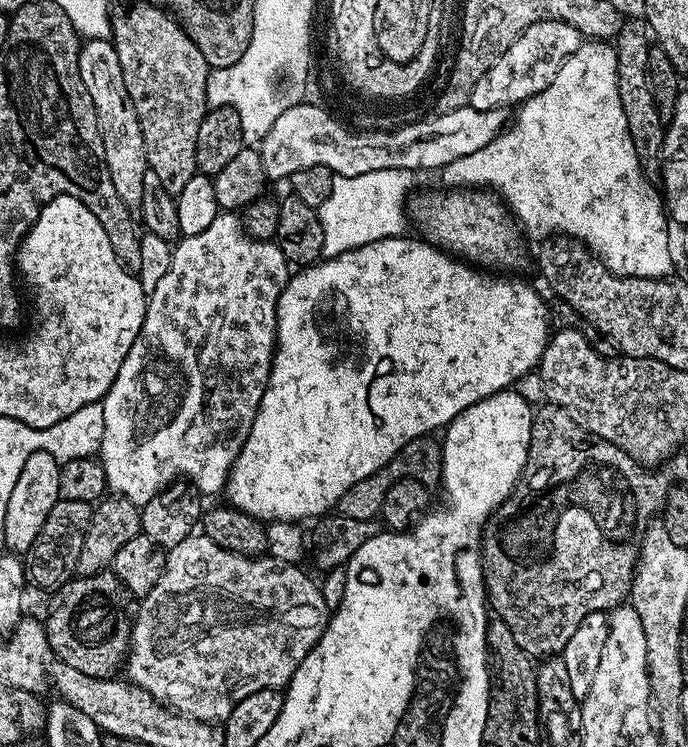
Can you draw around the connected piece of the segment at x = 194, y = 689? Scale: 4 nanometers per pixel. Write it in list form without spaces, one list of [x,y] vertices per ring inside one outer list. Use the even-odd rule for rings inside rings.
[[[193,534],[187,536],[178,546],[167,549],[167,560],[163,566],[157,584],[140,601],[140,609],[136,612],[136,620],[130,624],[130,643],[126,657],[126,669],[128,668],[127,679],[141,688],[144,692],[150,693],[155,700],[163,704],[164,707],[173,709],[182,716],[193,716],[196,720],[206,720],[209,722],[223,722],[228,719],[230,710],[242,698],[250,698],[263,688],[283,689],[291,680],[296,672],[296,667],[310,654],[310,650],[320,641],[320,636],[330,619],[330,611],[323,600],[321,585],[315,580],[312,581],[300,564],[291,564],[290,562],[276,560],[269,554],[259,556],[243,556],[234,554],[230,550],[222,550],[210,538],[203,534]]]

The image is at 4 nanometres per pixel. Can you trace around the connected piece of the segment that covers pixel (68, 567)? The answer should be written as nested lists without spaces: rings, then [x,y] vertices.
[[[59,499],[46,514],[38,538],[26,553],[26,580],[31,587],[41,590],[55,590],[77,575],[78,554],[82,554],[82,542],[86,542],[86,530],[92,521],[93,505],[86,501]]]

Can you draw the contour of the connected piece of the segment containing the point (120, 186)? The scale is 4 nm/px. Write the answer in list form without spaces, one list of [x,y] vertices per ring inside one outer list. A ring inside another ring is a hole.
[[[85,39],[80,45],[78,70],[94,102],[110,182],[114,182],[114,190],[118,190],[122,202],[126,202],[128,208],[139,209],[144,203],[144,176],[150,169],[142,126],[138,122],[134,102],[130,102],[130,94],[126,94],[126,82],[122,82],[122,66],[118,66],[118,54],[111,39]]]

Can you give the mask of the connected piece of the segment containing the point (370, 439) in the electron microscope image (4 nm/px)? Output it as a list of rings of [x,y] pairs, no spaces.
[[[405,234],[382,238],[378,242],[358,246],[346,254],[330,256],[301,267],[297,276],[296,273],[289,275],[288,284],[278,298],[276,353],[272,359],[268,389],[262,394],[254,426],[224,486],[223,495],[228,496],[227,503],[231,507],[240,508],[261,522],[305,522],[331,513],[339,505],[342,494],[346,494],[354,482],[362,482],[362,478],[386,466],[386,462],[390,462],[390,458],[394,458],[394,454],[398,454],[406,442],[414,442],[414,438],[435,433],[435,428],[447,428],[449,422],[462,414],[462,410],[474,406],[490,394],[511,389],[516,381],[539,365],[550,337],[549,305],[546,300],[524,280],[507,280],[504,277],[507,275],[481,270],[457,257],[449,256],[423,238],[411,240],[410,236]]]

